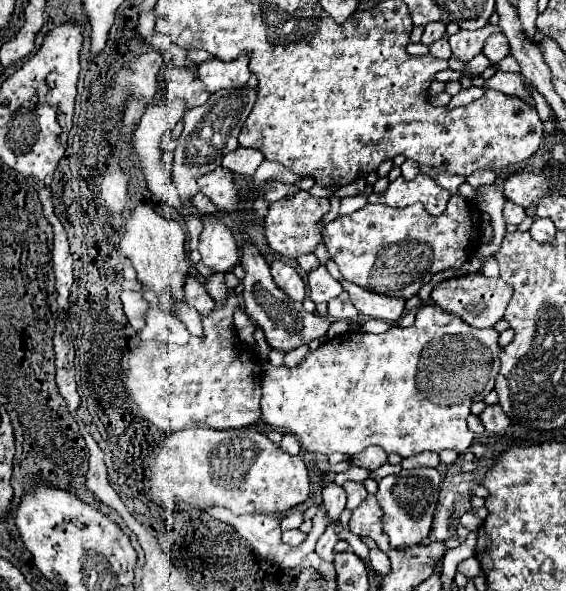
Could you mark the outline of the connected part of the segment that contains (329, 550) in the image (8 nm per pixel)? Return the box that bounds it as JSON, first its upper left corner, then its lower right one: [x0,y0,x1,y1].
[315,521,339,563]

